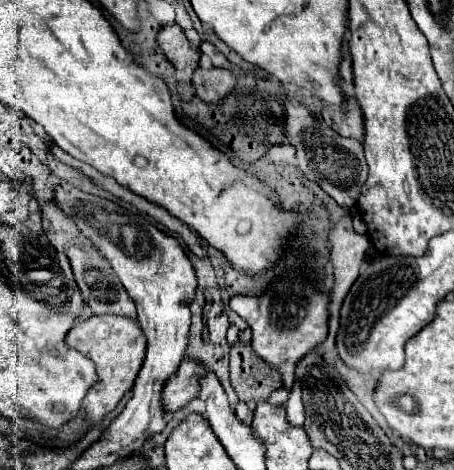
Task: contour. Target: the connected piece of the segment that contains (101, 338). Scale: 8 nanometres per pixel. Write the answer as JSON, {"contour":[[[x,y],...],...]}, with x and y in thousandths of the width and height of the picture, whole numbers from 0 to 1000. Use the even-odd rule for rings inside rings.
{"contour":[[[238,668],[238,672],[203,672],[198,681],[176,685],[163,702],[150,706],[145,736],[194,757],[216,783],[216,813],[194,830],[185,860],[181,860],[189,872],[189,898],[198,906],[216,906],[229,898],[233,881],[260,864],[273,834],[282,834],[291,826],[291,817],[308,791],[313,766],[317,766],[322,719],[317,719],[304,685],[273,677],[273,672]]]}

